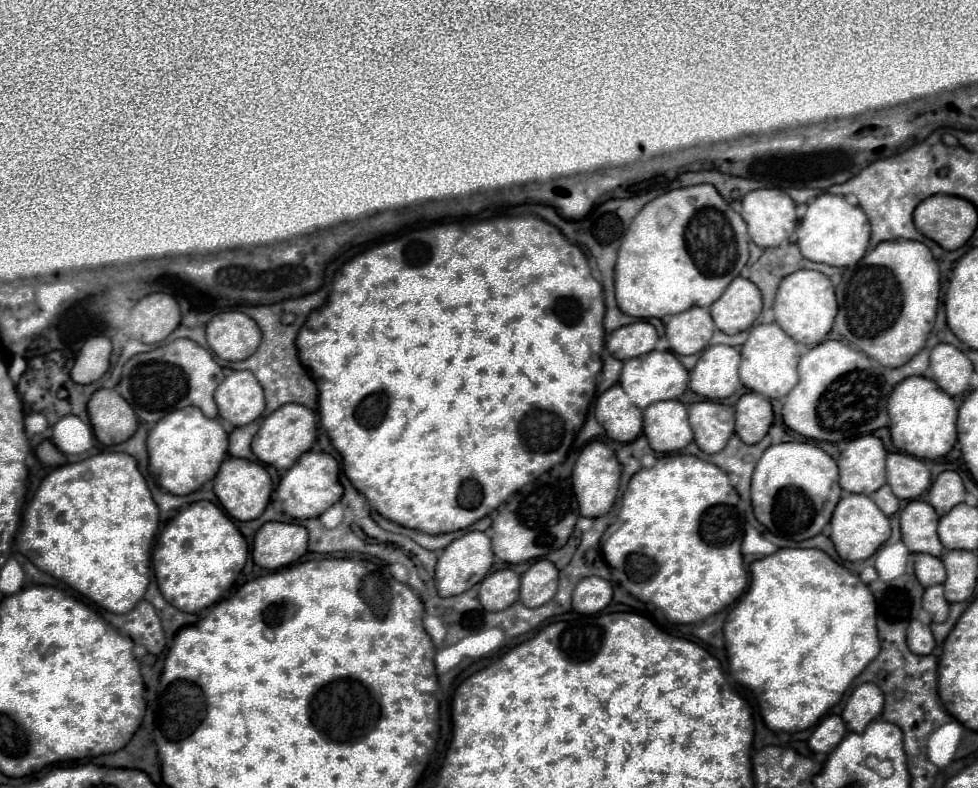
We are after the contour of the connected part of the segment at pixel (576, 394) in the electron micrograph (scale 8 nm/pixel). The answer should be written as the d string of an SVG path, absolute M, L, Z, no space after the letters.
M495 217L479 223L437 225L367 249L337 271L327 305L309 315L297 335L297 349L301 363L313 371L319 392L321 425L335 449L343 455L343 471L353 487L365 495L379 515L403 527L439 535L467 529L505 503L509 495L539 479L553 465L565 461L575 433L583 427L585 409L595 397L595 377L603 367L603 317L603 289L593 279L587 257L577 245L569 243L555 225L541 217Z

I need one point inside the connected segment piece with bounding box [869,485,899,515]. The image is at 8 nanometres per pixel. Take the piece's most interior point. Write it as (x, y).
(886, 501)

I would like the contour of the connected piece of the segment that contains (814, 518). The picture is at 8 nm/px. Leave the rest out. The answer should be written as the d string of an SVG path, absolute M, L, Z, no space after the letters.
M797 441L771 445L759 459L751 481L751 503L755 517L771 533L783 539L811 539L823 531L841 499L841 487L837 479L837 463L823 449Z

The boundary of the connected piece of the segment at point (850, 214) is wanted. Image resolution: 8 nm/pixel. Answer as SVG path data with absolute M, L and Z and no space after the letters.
M823 193L809 203L805 217L799 221L797 245L801 249L801 255L807 257L809 261L833 267L847 267L855 265L865 255L869 247L869 233L871 225L861 207L849 205L843 195Z

